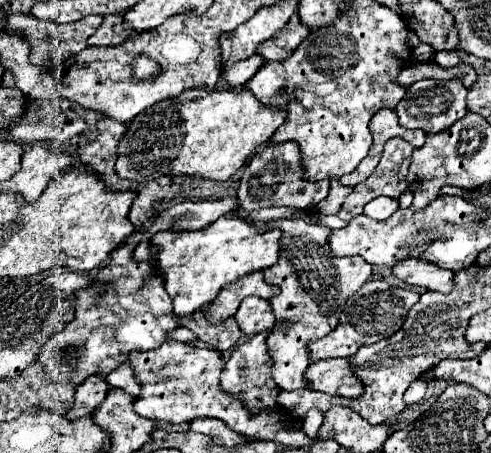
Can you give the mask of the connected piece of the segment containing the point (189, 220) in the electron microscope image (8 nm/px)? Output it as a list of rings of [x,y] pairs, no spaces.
[[[223,197],[215,201],[183,201],[161,211],[151,223],[149,233],[153,235],[167,229],[203,229],[203,225],[209,225],[217,217],[235,211],[237,207],[237,197]]]

